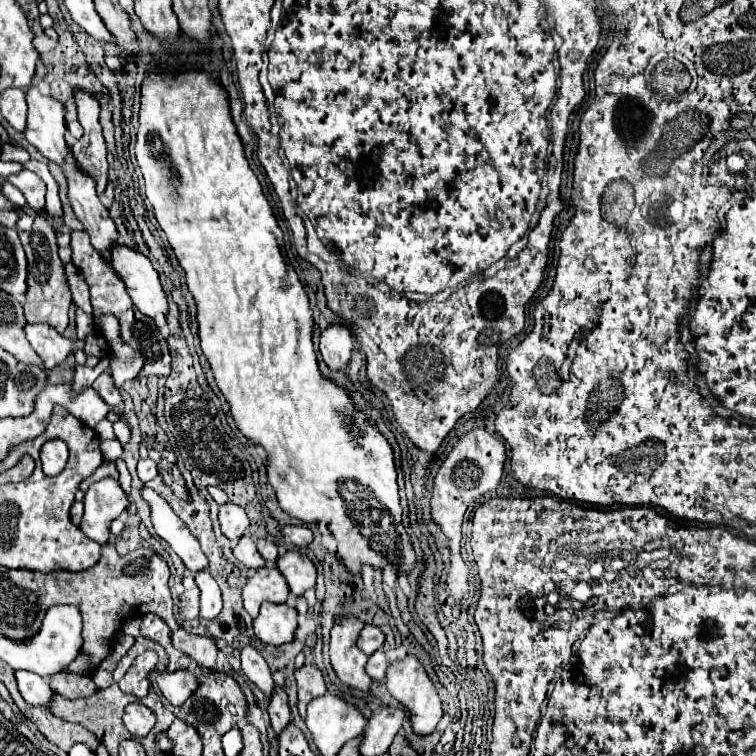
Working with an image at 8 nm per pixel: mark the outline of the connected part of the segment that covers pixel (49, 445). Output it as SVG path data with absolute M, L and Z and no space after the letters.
M48 439L40 449L42 469L46 475L58 475L68 459L68 447L62 439Z

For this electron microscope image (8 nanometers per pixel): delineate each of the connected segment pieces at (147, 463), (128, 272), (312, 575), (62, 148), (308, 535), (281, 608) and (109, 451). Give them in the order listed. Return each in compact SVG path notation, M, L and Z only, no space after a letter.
M140 459L138 461L138 477L142 483L148 483L152 477L156 477L156 463L152 459Z
M118 243L110 249L110 265L120 275L128 295L142 313L148 317L154 317L156 313L168 313L168 303L158 273L146 255Z
M288 551L278 559L278 569L284 575L290 593L294 597L304 595L308 589L314 589L316 585L316 567L314 563L302 555L300 551Z
M36 85L26 89L28 117L26 117L26 139L50 161L62 163L68 145L66 145L66 123L64 107L52 97L44 97Z
M282 525L280 527L286 541L292 541L296 547L306 547L312 541L312 531L302 525Z
M264 603L260 607L260 615L254 619L254 633L262 643L290 643L296 631L296 615L296 609L288 603Z
M100 441L100 449L104 455L104 461L112 461L122 455L122 443L120 441Z

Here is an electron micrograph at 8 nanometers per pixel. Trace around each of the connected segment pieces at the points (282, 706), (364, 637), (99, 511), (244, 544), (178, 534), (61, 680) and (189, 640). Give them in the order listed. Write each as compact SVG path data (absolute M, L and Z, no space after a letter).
M274 689L272 701L268 705L268 715L270 715L270 725L274 729L274 735L278 739L280 731L284 731L288 727L288 723L292 721L292 715L288 709L288 697L286 697L284 689Z
M366 625L362 631L360 631L360 637L358 637L358 649L362 649L366 655L372 655L374 651L378 651L384 643L384 633L374 627L374 625Z
M102 479L88 487L84 497L84 517L80 529L103 545L110 541L108 525L130 505L128 495L122 491L118 481Z
M242 535L240 537L240 541L236 543L236 547L232 549L234 551L234 557L240 561L240 563L244 563L246 567L262 567L264 565L264 559L262 559L262 555L258 553L258 549L256 549L256 543L254 543L254 539L250 537L250 535Z
M142 487L140 495L150 505L150 517L156 535L172 547L172 551L184 561L190 571L198 573L198 569L208 569L208 559L204 557L200 543L196 541L196 537L192 537L188 527L176 517L168 503L164 503L160 495L148 487Z
M68 673L52 675L50 687L66 699L82 699L82 697L90 697L98 691L98 687L94 685L94 681L90 677L68 675Z
M178 629L176 633L172 633L172 645L176 649L180 649L182 653L190 655L200 667L206 669L216 669L216 643L212 637L204 637L204 635L192 635L184 629Z

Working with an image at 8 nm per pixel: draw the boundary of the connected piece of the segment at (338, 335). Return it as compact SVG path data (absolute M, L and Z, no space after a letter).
M332 323L322 329L320 353L332 369L340 369L340 367L348 365L352 347L354 347L354 339L352 339L352 333L348 327L344 327L340 323Z

